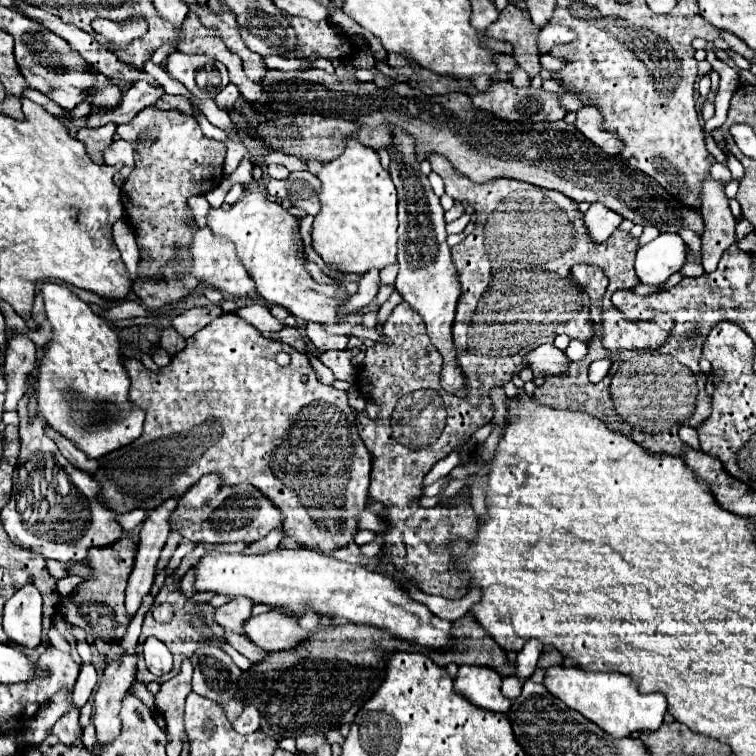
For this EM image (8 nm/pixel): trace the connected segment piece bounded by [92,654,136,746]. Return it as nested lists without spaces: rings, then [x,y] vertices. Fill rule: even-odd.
[[[124,654],[106,666],[102,682],[94,694],[96,744],[108,744],[120,734],[120,704],[136,680],[136,654]]]

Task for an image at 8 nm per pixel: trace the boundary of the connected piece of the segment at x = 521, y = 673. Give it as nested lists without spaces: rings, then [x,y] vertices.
[[[530,640],[528,644],[524,644],[524,648],[518,652],[518,658],[516,658],[516,662],[518,662],[516,676],[520,680],[526,680],[534,674],[540,654],[542,654],[542,644],[538,640]]]

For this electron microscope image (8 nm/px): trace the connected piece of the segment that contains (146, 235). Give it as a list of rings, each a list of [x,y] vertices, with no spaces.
[[[156,106],[144,108],[132,122],[118,126],[116,132],[120,132],[120,138],[130,142],[134,148],[136,168],[132,170],[132,174],[122,186],[122,204],[126,216],[130,218],[128,224],[132,226],[132,230],[136,230],[138,248],[144,248],[148,252],[148,256],[140,258],[138,262],[140,280],[136,280],[134,284],[134,294],[148,310],[162,310],[172,302],[184,300],[198,288],[198,278],[192,274],[192,256],[190,256],[190,246],[194,240],[196,226],[190,226],[194,218],[188,208],[188,198],[194,194],[206,194],[222,182],[226,148],[222,142],[206,138],[192,116],[180,114],[176,110],[160,110]]]

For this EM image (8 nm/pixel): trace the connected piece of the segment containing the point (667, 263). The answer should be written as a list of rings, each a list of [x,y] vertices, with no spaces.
[[[662,232],[636,252],[636,274],[642,284],[662,284],[686,264],[686,244],[678,234]]]

